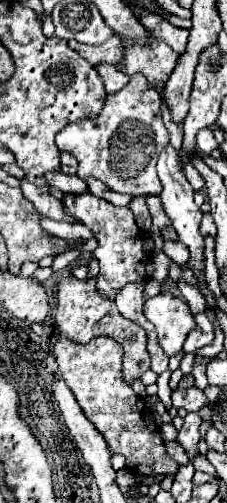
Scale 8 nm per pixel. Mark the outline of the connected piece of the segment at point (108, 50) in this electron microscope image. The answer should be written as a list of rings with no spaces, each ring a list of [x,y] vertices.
[[[113,35],[107,43],[103,45],[81,45],[81,43],[75,43],[75,41],[69,41],[69,45],[79,53],[83,55],[83,59],[87,59],[91,65],[99,65],[99,63],[113,63],[113,65],[119,65],[123,63],[125,59],[125,47],[123,47],[123,41]]]

